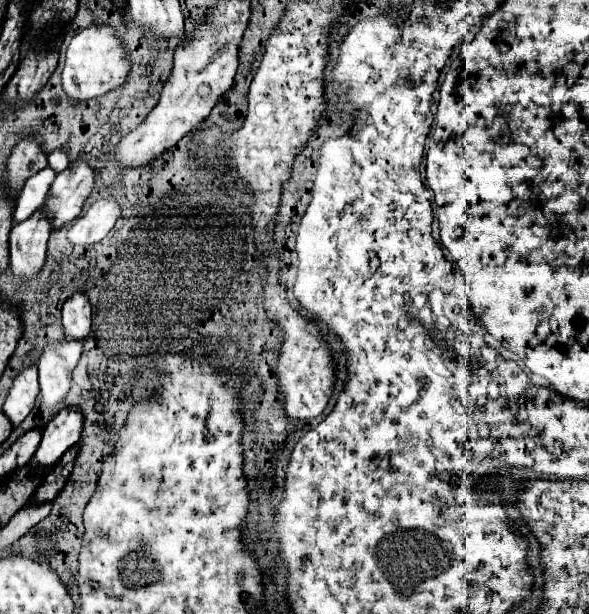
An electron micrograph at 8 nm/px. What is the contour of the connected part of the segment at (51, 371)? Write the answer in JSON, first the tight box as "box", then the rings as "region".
{"box":[37,340,81,408],"region":[[[63,340],[53,342],[49,348],[41,352],[37,362],[39,366],[39,384],[41,394],[39,400],[43,406],[51,408],[59,404],[71,386],[71,372],[81,358],[81,342],[79,340]]]}

